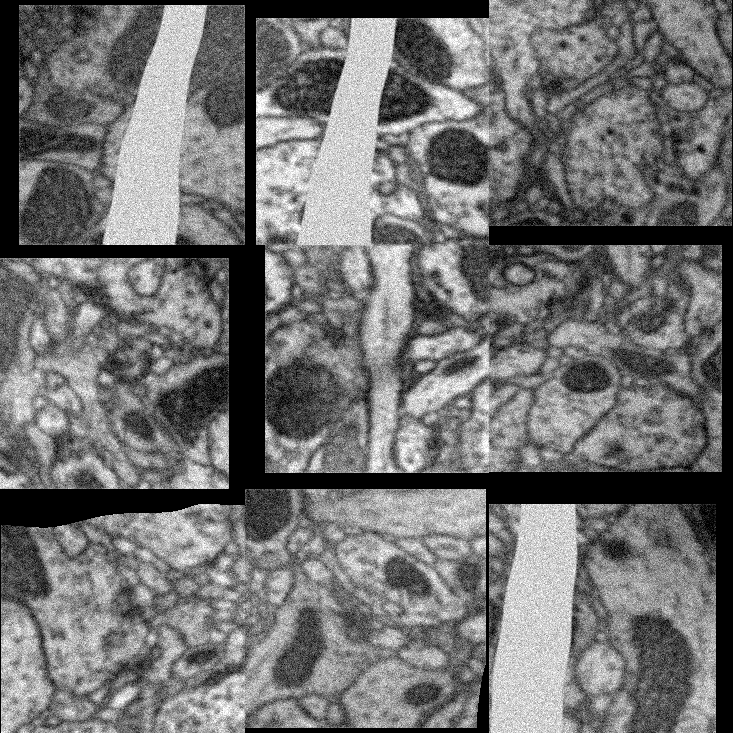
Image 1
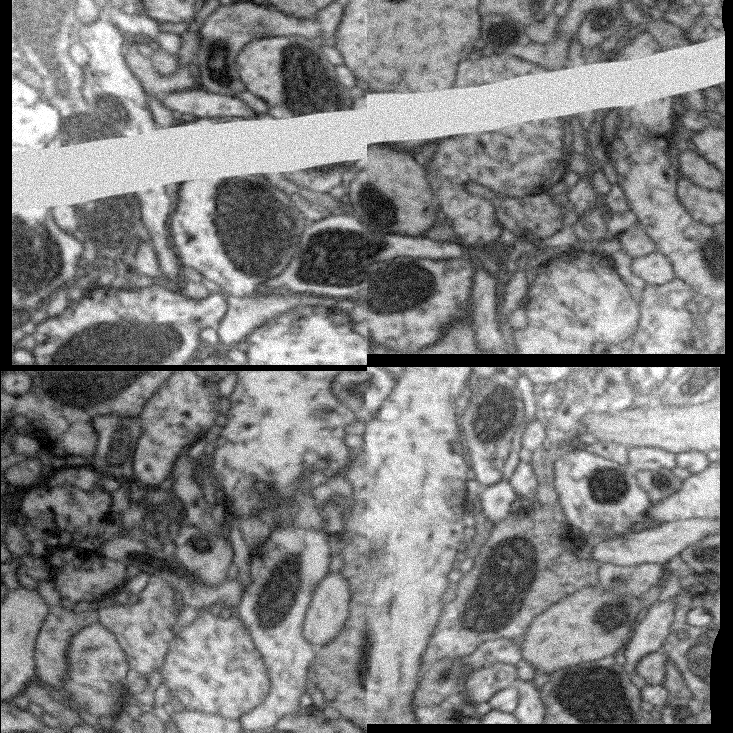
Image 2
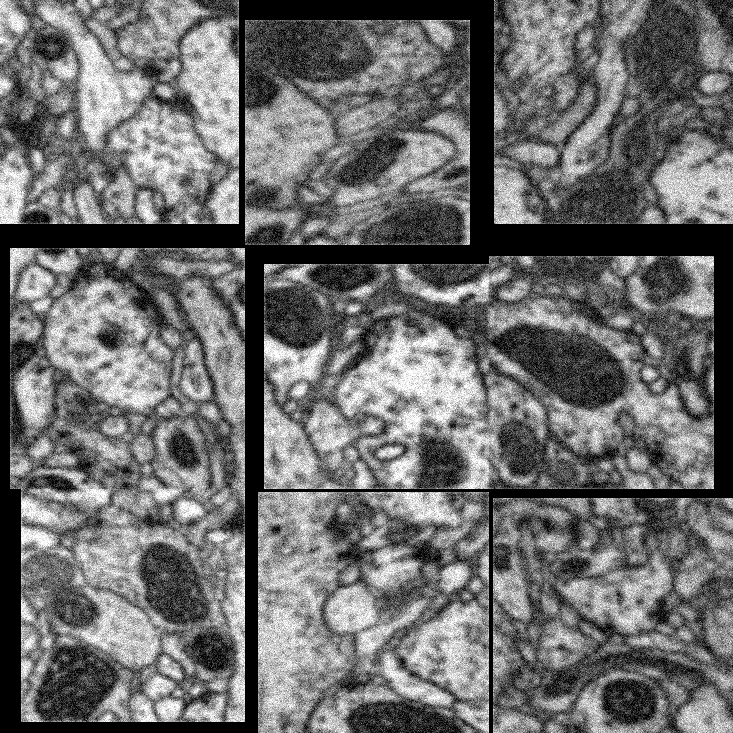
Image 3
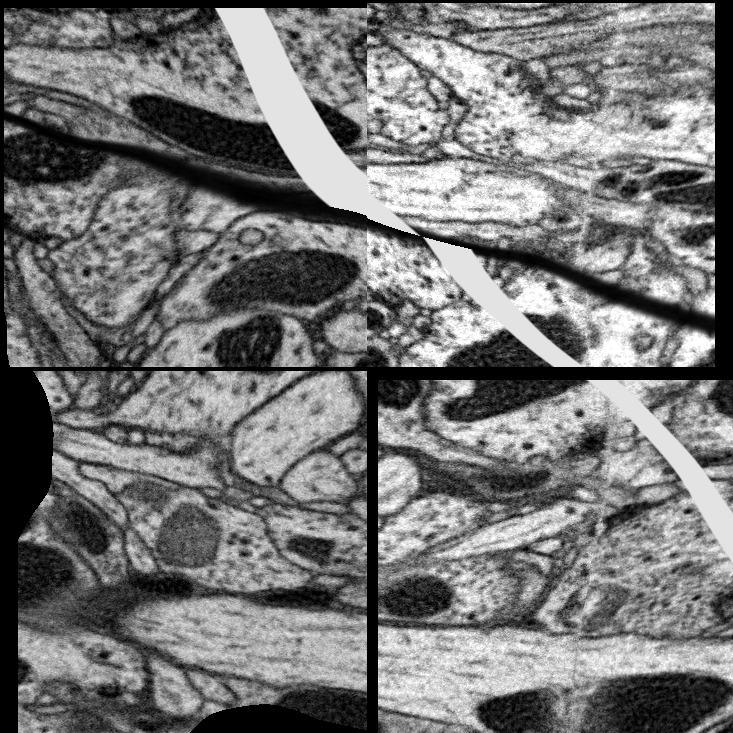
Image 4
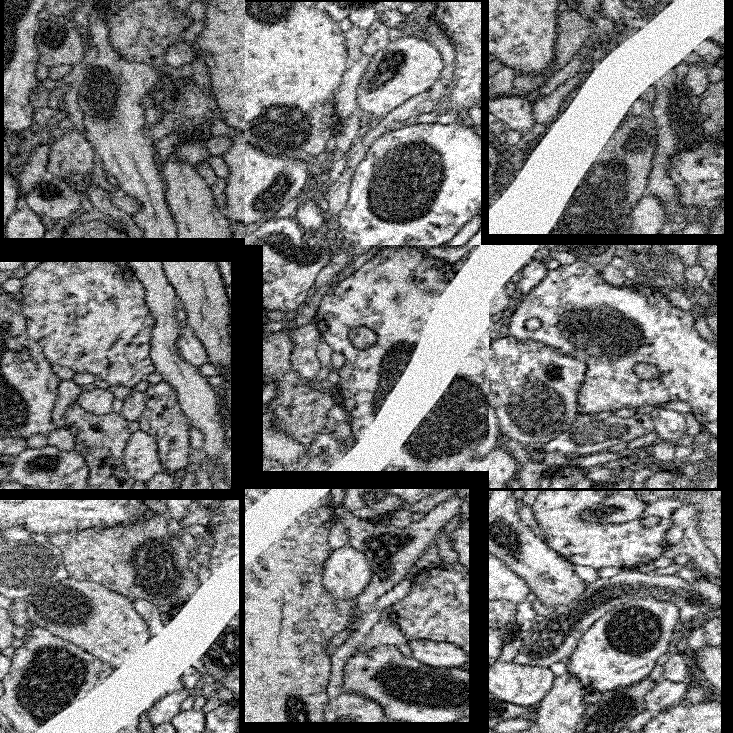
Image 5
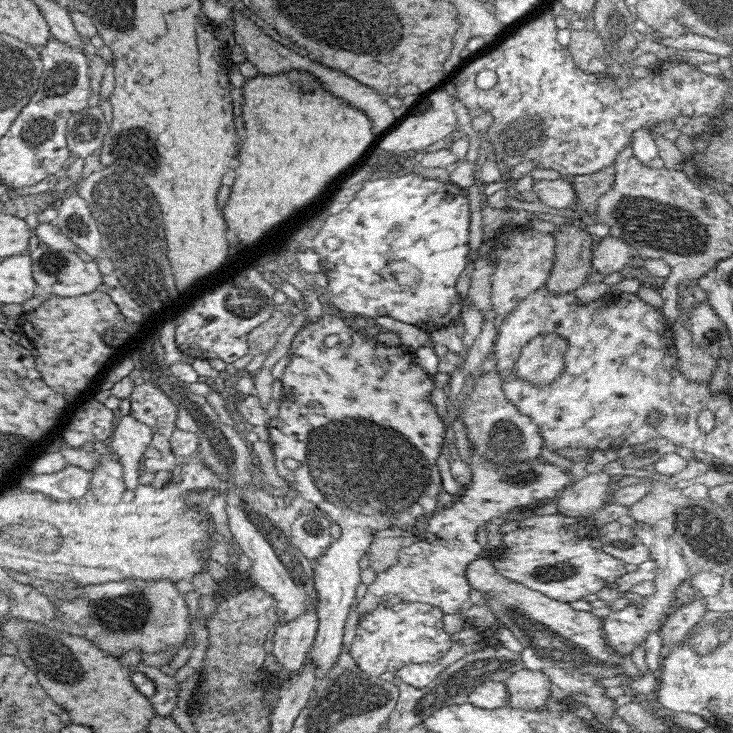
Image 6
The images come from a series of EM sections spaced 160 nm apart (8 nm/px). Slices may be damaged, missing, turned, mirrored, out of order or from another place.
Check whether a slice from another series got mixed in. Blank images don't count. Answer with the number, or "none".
4

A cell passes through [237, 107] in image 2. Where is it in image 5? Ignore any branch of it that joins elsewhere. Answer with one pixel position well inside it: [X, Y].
[517, 111]

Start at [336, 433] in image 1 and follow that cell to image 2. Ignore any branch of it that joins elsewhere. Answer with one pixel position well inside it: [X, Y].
[116, 439]

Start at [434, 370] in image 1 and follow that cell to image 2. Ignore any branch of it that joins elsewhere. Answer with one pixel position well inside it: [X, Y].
[244, 314]

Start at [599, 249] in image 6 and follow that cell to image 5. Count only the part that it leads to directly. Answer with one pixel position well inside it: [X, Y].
[647, 217]

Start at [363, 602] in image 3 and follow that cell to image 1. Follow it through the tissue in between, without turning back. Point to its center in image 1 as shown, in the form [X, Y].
[601, 672]

